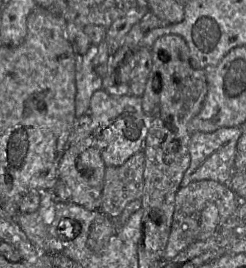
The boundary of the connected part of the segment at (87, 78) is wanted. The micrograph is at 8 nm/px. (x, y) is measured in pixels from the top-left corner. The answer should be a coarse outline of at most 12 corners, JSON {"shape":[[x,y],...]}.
{"shape":[[98,45],[76,55],[75,115],[89,110],[102,78],[93,69]]}

